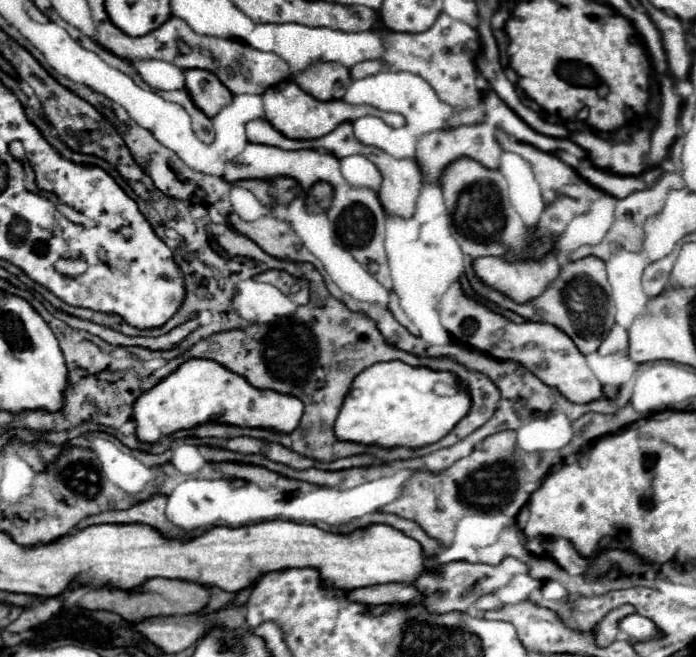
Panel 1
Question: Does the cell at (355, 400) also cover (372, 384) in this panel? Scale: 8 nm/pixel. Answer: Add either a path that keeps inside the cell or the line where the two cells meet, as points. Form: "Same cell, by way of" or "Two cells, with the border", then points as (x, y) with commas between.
Same cell, by way of (366, 395)

